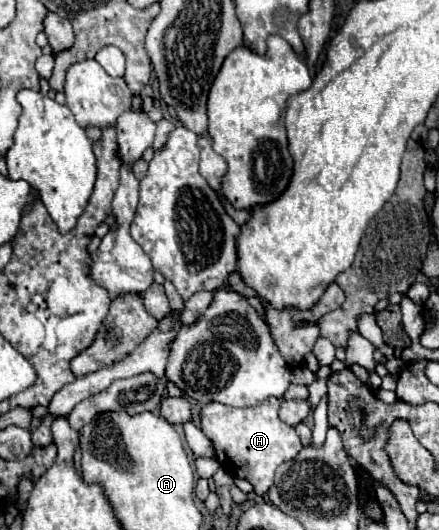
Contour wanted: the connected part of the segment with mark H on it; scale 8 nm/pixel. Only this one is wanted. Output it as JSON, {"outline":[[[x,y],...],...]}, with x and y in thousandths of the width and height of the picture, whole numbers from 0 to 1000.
{"outline":[[[606,751],[574,770],[528,770],[501,758],[474,758],[456,777],[460,815],[483,830],[506,883],[528,898],[560,902],[588,936],[606,932],[624,913],[629,883],[688,849],[674,811],[633,789],[633,770],[633,751]]]}

